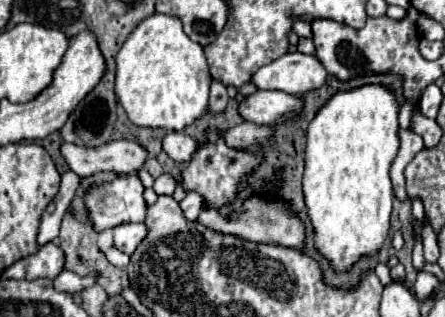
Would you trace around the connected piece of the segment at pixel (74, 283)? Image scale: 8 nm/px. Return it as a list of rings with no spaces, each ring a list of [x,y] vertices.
[[[62,271],[62,273],[54,279],[54,289],[56,289],[56,291],[74,293],[74,291],[78,291],[80,287],[92,287],[94,281],[96,281],[94,275],[90,275],[90,277],[78,277],[78,275],[72,273],[72,271]]]

